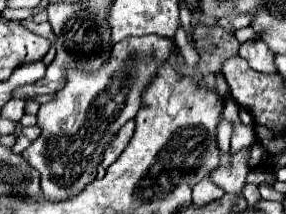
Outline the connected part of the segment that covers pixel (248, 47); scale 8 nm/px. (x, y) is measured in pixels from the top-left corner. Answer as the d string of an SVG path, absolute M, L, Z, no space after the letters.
M246 41L240 45L238 55L244 57L252 69L260 69L258 65L262 63L262 59L268 59L268 47L262 41Z

